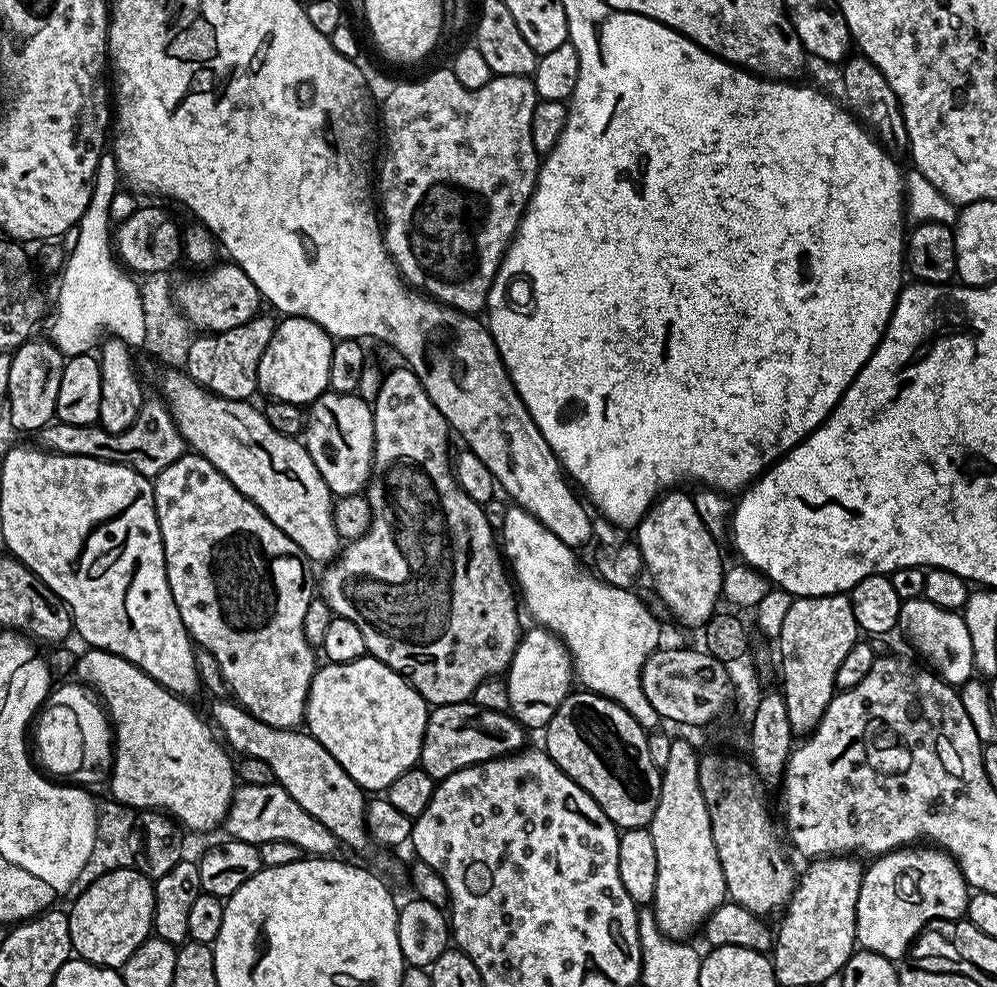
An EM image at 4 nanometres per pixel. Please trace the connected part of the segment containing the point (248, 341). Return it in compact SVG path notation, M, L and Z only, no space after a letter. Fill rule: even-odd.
M258 314L250 322L246 322L242 326L234 326L234 330L226 330L215 334L197 335L197 340L192 340L188 344L188 353L183 353L182 368L187 372L190 379L198 382L198 386L202 386L206 390L218 394L222 398L230 398L231 400L247 400L253 399L252 395L257 395L256 375L258 374L258 362L262 362L262 354L266 351L266 346L270 342L270 338L274 334L277 321L271 320L265 314Z

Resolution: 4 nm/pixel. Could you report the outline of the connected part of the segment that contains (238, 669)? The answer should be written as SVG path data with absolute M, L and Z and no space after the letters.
M195 454L180 456L178 462L170 462L166 470L158 473L154 478L152 489L158 530L162 534L162 546L166 554L166 574L170 582L170 594L174 594L174 606L178 606L178 614L182 614L182 622L186 626L188 635L199 647L210 650L210 654L214 654L214 662L218 662L218 670L222 670L222 678L228 683L228 690L233 701L256 720L266 722L275 728L295 729L304 719L310 682L318 667L317 653L306 642L304 633L306 606L310 606L314 598L314 576L312 580L312 572L308 569L310 567L308 557L300 549L298 542L286 538L286 534L282 534L282 530L278 530L278 526L274 526L274 522L270 522L270 518L266 518L266 514L262 514L262 510L258 510L258 506L254 506L250 498L234 490L232 483L206 458Z

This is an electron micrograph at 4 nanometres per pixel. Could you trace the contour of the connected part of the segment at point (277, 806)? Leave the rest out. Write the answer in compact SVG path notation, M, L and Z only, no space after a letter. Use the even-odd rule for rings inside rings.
M241 783L235 789L232 801L229 804L228 813L226 813L222 823L223 830L233 840L250 842L254 845L274 842L275 840L285 840L294 842L294 846L300 848L301 853L307 854L312 858L328 858L333 855L332 852L338 848L338 841L314 814L306 814L294 798L278 783L270 785L250 785Z

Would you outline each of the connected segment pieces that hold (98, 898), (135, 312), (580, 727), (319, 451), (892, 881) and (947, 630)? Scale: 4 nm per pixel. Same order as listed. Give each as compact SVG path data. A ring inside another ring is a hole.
M129 866L110 870L79 890L80 897L67 909L73 953L79 959L103 968L123 969L130 954L153 935L153 881L135 866Z
M101 156L98 170L94 174L90 206L86 206L86 214L82 214L80 223L74 229L76 245L73 246L72 253L67 253L66 263L59 277L60 293L56 296L56 317L52 320L50 343L65 358L91 353L94 345L101 339L100 332L104 331L108 331L109 337L121 340L133 350L144 348L148 316L143 310L141 285L132 281L133 277L114 259L111 203L121 184L120 167L116 164L115 156Z
M573 690L558 706L542 735L548 757L602 806L617 829L651 825L658 806L661 769L650 758L649 733L625 708L596 692Z
M326 391L318 397L307 409L306 419L302 427L302 443L314 458L314 466L318 466L318 474L326 482L333 497L354 496L365 491L372 474L372 455L374 454L374 418L372 404L363 400L360 394L342 394L341 392Z
M901 846L895 852L885 852L883 856L875 857L864 870L862 890L858 890L857 945L863 951L882 954L882 958L899 962L905 959L912 939L928 923L959 921L967 913L969 895L970 889L962 870L947 852L935 846Z
M924 597L905 600L899 608L897 629L928 660L927 665L948 684L962 686L973 677L975 669L972 643L961 613L935 606Z

